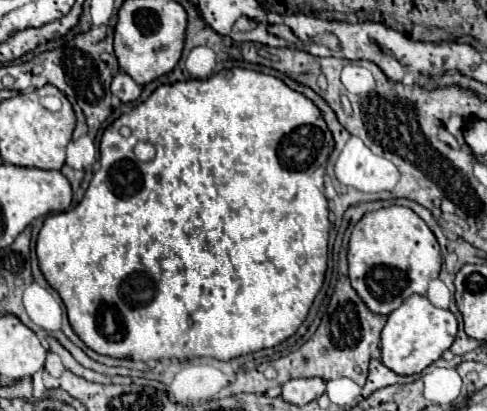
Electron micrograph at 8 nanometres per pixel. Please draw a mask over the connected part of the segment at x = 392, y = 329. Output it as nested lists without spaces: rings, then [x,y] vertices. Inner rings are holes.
[[[412,295],[396,311],[388,315],[386,327],[382,331],[382,363],[398,375],[416,375],[442,357],[446,349],[456,339],[458,323],[448,309],[434,307],[426,297]]]

